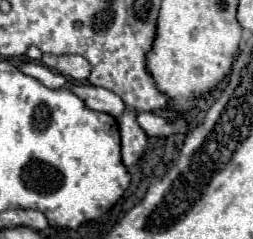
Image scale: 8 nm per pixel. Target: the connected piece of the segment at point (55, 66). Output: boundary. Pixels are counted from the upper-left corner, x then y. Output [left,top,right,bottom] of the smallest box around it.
[48,54,90,82]

